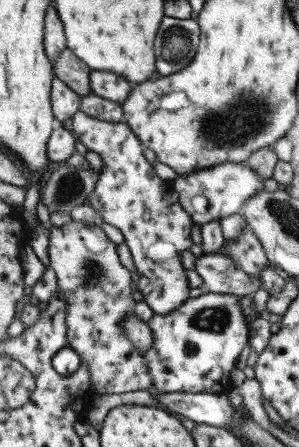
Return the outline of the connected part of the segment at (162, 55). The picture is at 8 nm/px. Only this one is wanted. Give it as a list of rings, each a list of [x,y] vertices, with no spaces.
[[[166,16],[161,31],[155,44],[157,71],[162,76],[169,76],[193,62],[201,42],[201,25],[194,18]]]

